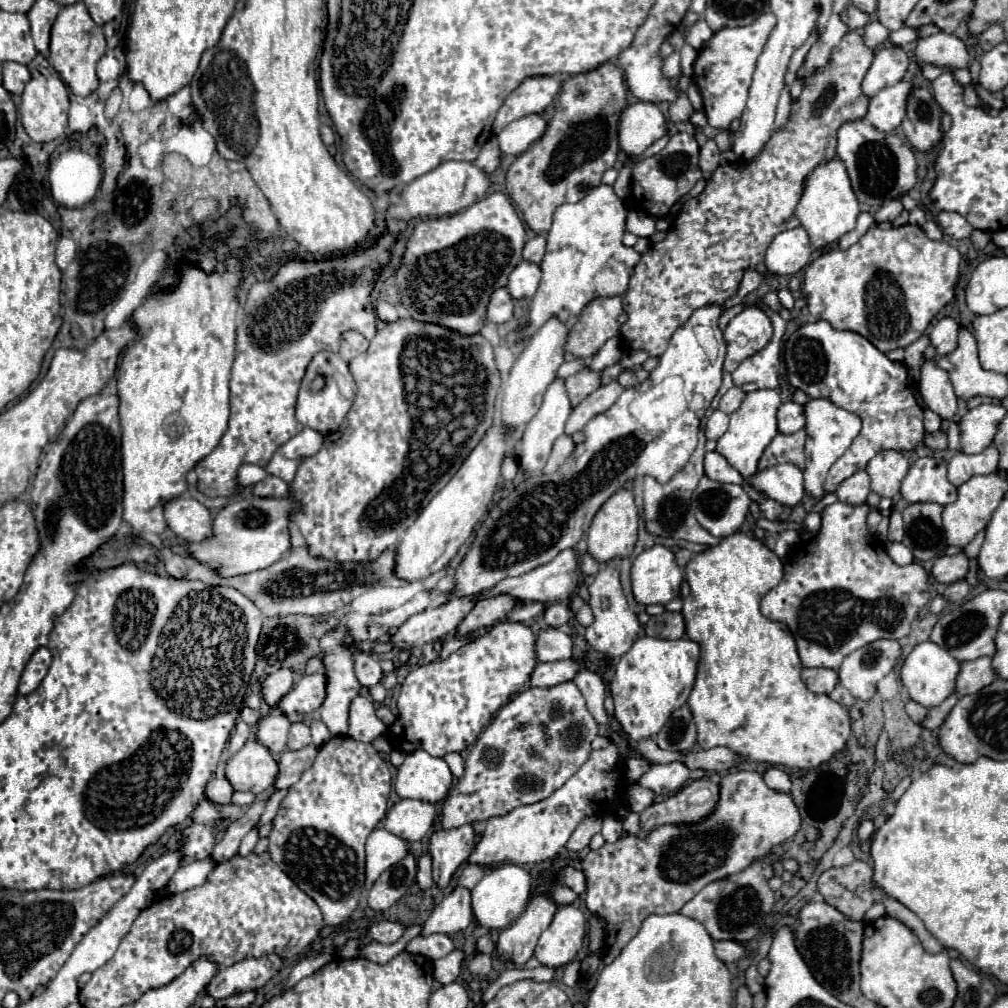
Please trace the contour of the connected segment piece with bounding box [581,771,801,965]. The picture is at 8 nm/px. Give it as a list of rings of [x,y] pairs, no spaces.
[[[731,771],[721,781],[721,799],[709,819],[687,827],[657,827],[645,839],[625,835],[615,843],[605,843],[597,851],[589,851],[581,869],[587,877],[587,909],[593,915],[603,917],[607,923],[603,963],[609,965],[621,953],[621,949],[637,935],[641,923],[651,913],[667,915],[681,911],[681,907],[691,901],[707,883],[743,871],[755,859],[763,857],[771,847],[793,837],[799,825],[799,811],[791,795],[769,789],[757,771]]]

